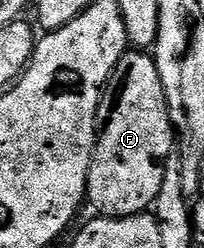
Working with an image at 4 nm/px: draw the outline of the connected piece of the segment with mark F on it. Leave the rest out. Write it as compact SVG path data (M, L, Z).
M128 51L123 54L103 89L98 124L95 155L91 158L87 176L86 200L96 209L96 214L105 217L132 217L148 212L155 204L157 191L161 191L165 168L163 160L170 153L172 156L177 149L175 128L171 126L169 107L165 99L165 87L161 87L161 75L157 75L155 59L150 52Z

